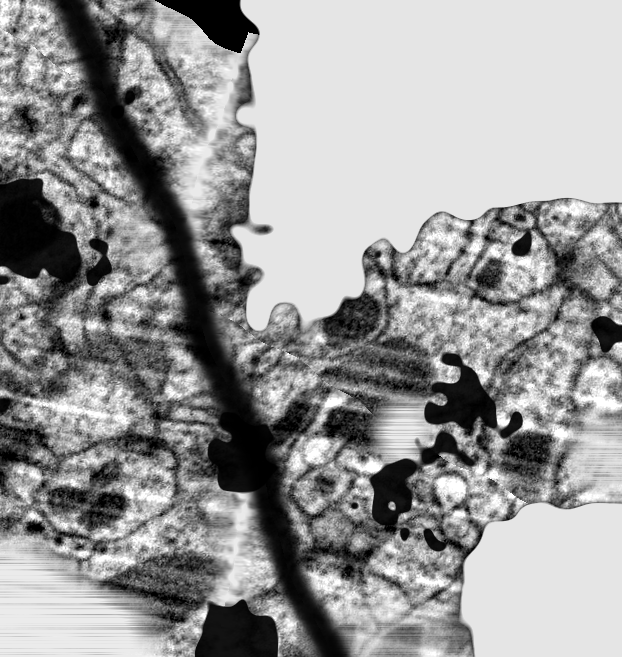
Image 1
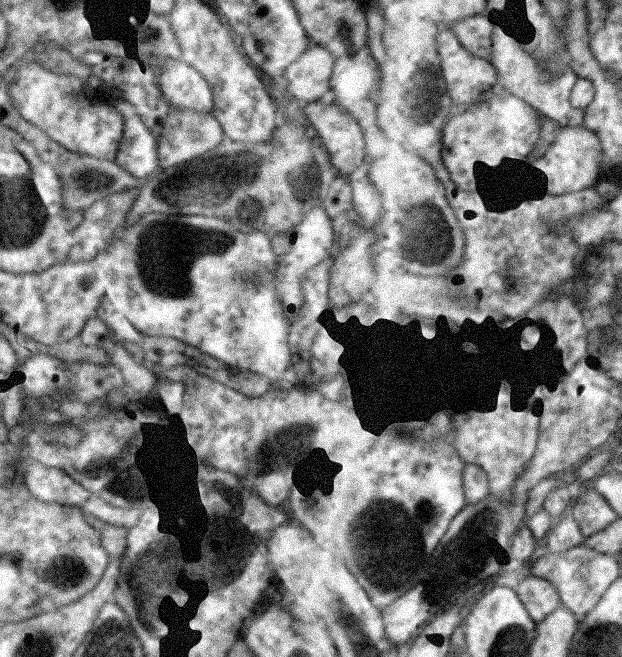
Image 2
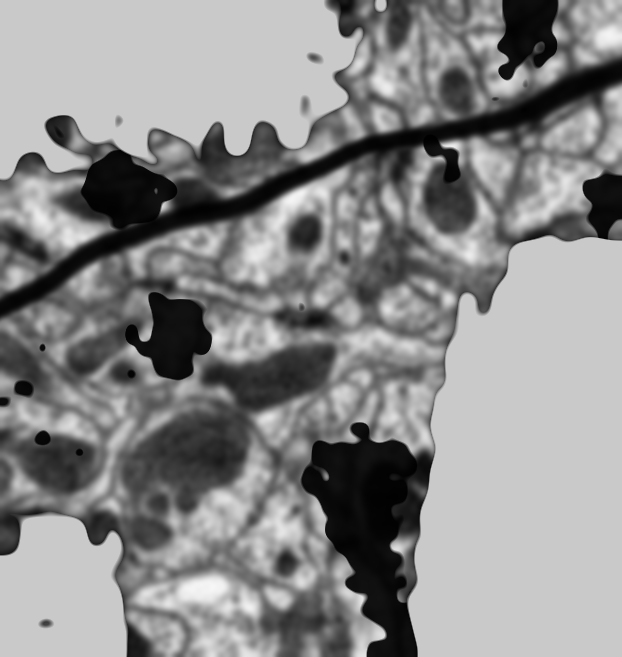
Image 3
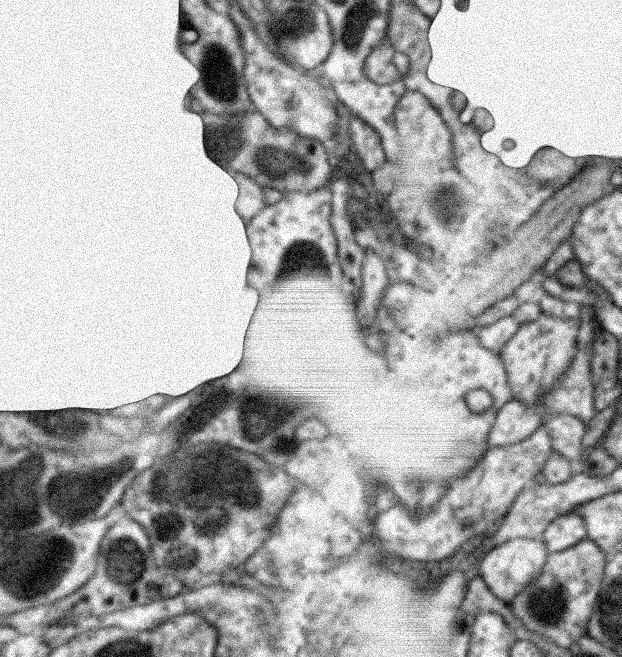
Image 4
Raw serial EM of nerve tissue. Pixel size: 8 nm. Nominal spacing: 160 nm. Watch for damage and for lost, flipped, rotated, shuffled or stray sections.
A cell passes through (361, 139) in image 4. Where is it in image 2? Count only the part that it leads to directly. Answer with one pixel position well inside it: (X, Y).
(339, 130)

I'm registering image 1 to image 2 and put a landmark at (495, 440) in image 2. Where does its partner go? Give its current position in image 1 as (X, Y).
(424, 567)

